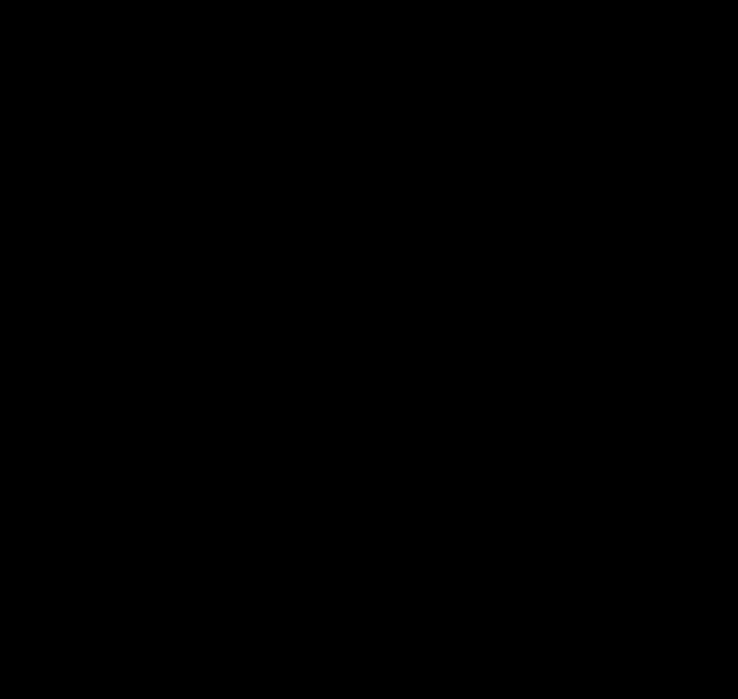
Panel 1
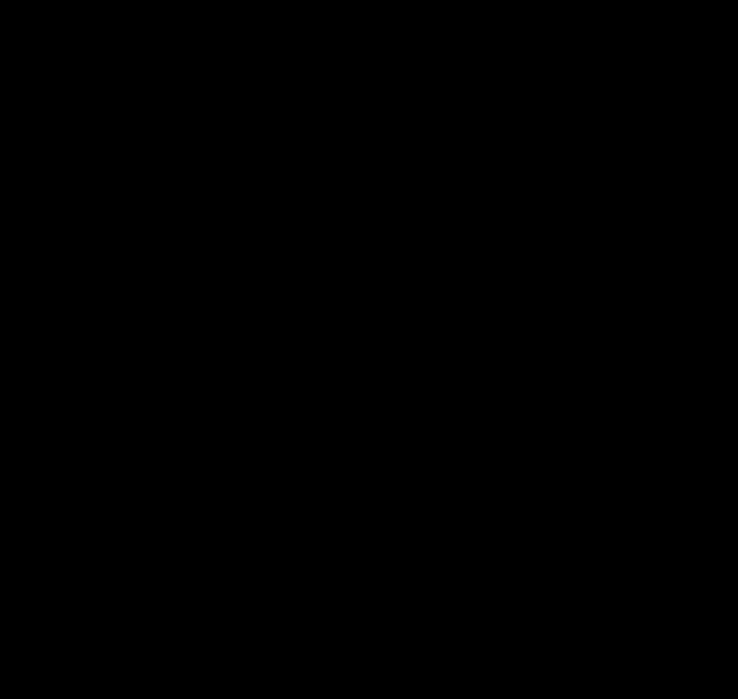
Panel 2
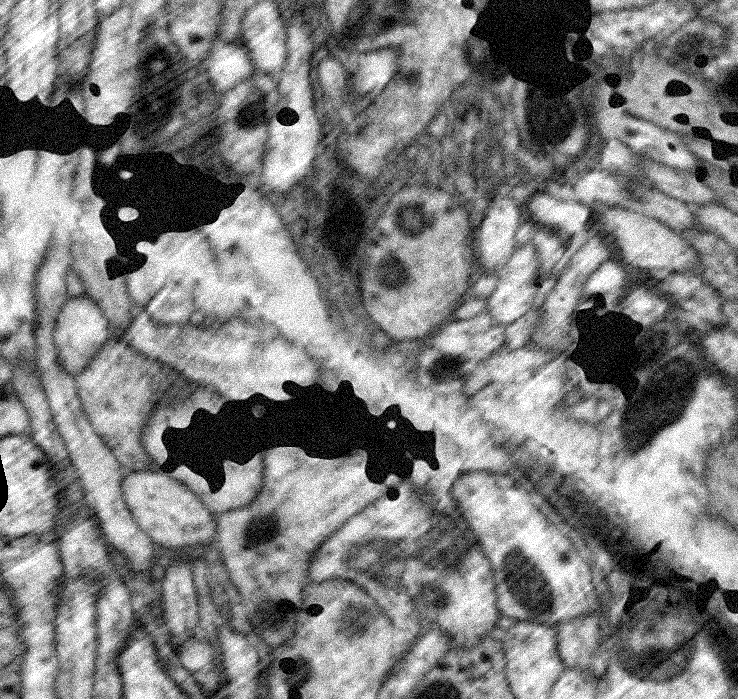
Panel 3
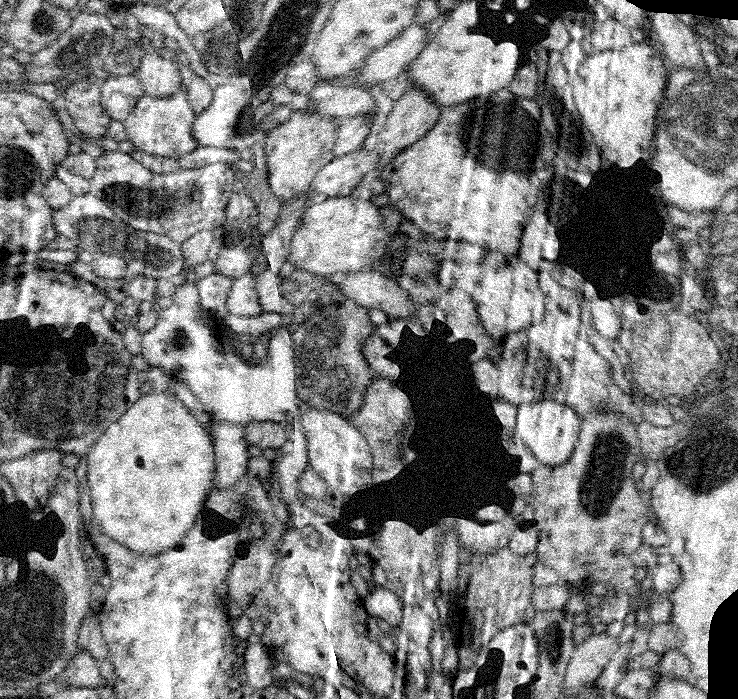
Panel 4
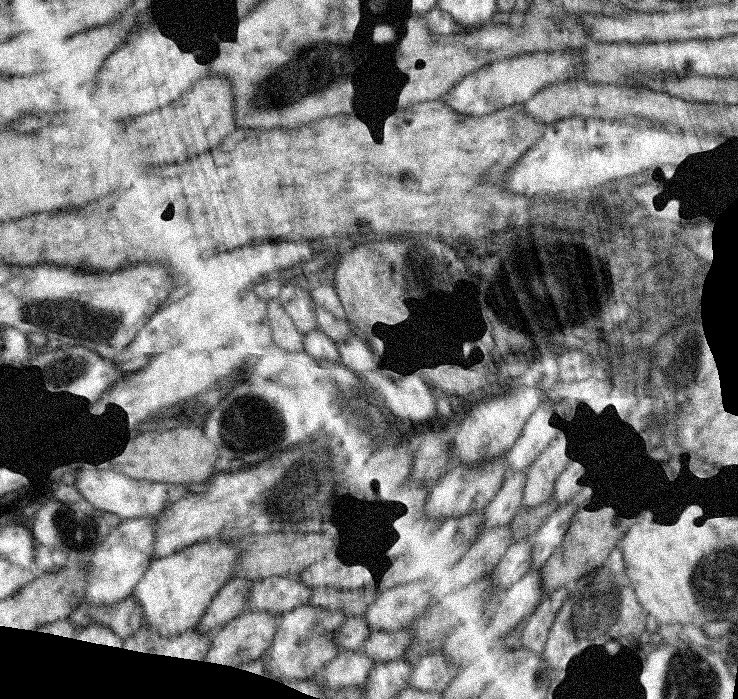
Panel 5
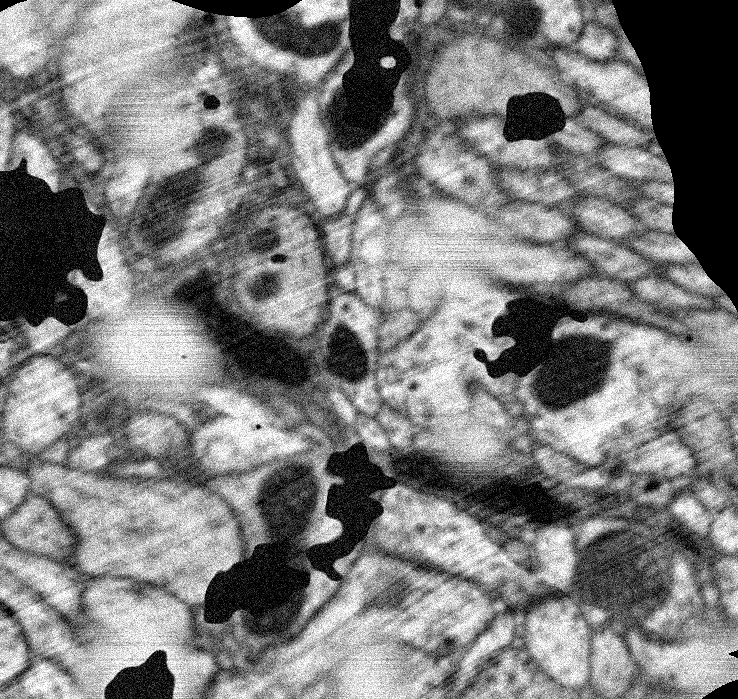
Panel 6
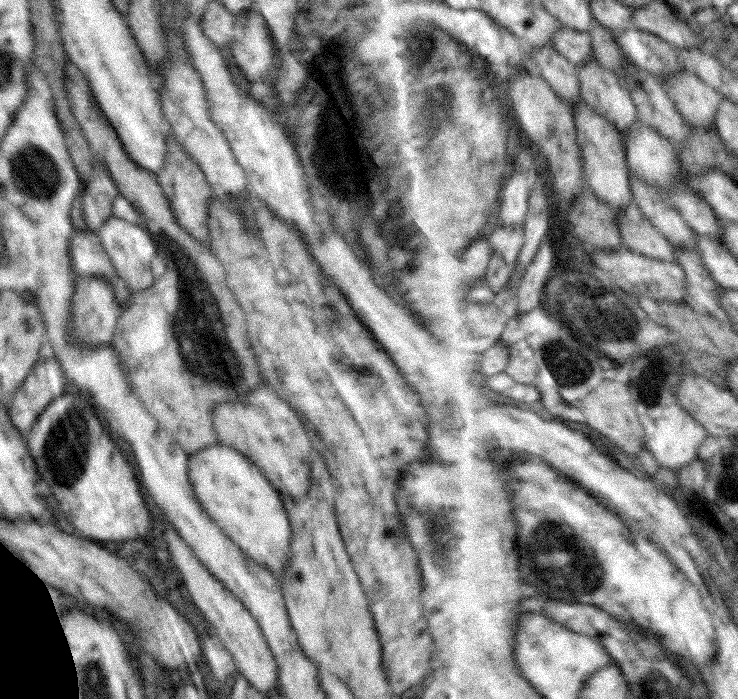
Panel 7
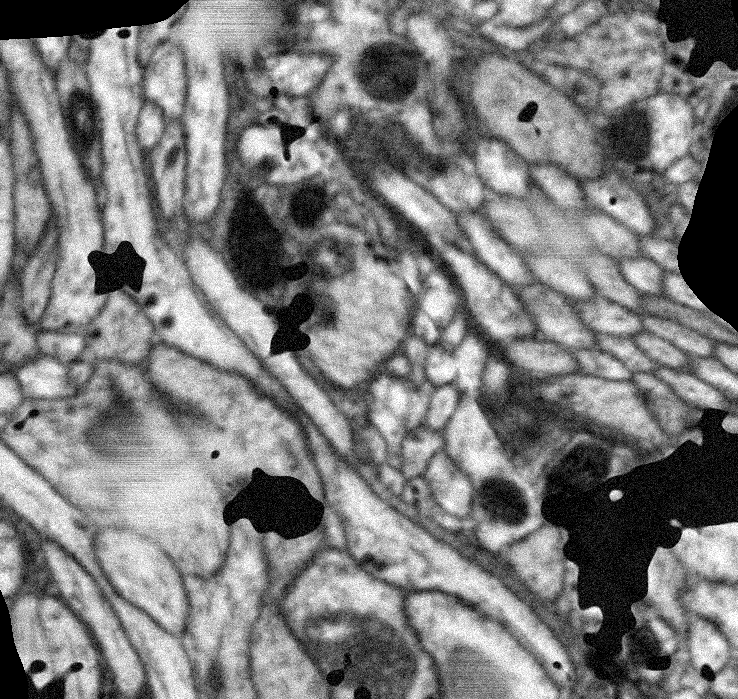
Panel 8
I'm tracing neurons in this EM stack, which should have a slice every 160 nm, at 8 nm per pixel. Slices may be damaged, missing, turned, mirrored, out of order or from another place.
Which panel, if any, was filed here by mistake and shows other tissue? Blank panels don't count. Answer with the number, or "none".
4

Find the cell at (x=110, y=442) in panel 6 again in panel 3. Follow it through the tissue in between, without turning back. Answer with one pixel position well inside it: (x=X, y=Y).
(x=175, y=304)

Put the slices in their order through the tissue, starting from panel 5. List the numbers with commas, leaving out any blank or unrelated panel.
5, 7, 8, 3, 6

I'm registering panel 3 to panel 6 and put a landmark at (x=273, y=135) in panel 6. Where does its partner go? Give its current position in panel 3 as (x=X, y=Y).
(x=465, y=95)

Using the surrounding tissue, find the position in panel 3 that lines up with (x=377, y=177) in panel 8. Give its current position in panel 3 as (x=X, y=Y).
(x=478, y=167)

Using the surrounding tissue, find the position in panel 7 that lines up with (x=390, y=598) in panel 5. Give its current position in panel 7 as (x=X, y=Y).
(x=658, y=185)

